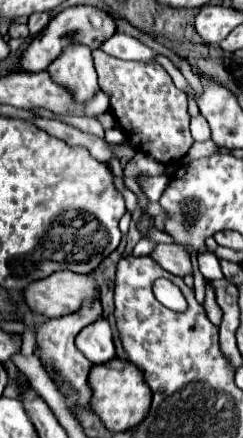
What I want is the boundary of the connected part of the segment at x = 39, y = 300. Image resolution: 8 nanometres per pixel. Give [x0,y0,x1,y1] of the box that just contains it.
[24,271,100,319]

